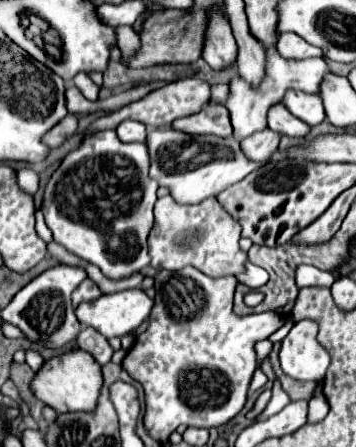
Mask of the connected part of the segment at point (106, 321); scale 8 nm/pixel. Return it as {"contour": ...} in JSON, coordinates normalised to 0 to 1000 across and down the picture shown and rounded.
{"contour":[[[357,647],[284,660],[267,673],[222,678],[211,705],[225,723],[261,732],[306,758],[374,745],[402,718],[419,714],[424,691],[430,669],[419,669],[402,647]]]}

